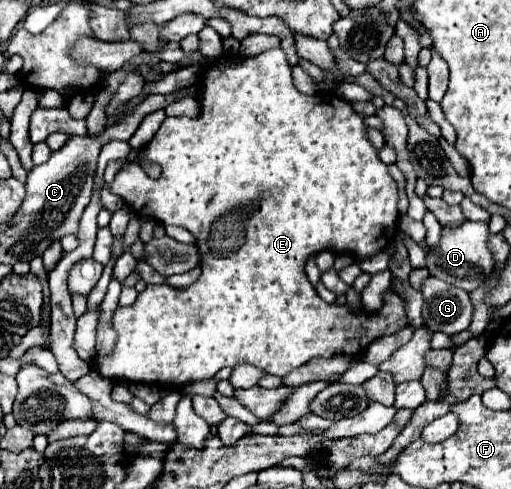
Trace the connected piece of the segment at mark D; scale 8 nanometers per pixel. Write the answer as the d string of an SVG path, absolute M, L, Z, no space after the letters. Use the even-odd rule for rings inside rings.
M465 220L459 226L443 226L441 240L435 248L429 248L425 242L421 244L421 248L425 250L425 262L427 262L429 274L443 282L455 284L457 288L463 288L467 292L475 290L479 284L483 284L487 276L491 276L495 266L493 254L487 248L487 238L489 238L489 230L485 222Z

